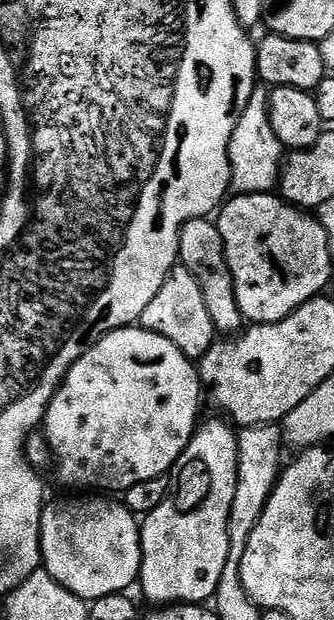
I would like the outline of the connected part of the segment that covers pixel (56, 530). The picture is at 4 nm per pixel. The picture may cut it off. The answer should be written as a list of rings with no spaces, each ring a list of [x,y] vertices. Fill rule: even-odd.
[[[82,496],[54,502],[42,512],[42,566],[77,598],[93,600],[129,591],[142,572],[139,519],[110,496]]]

